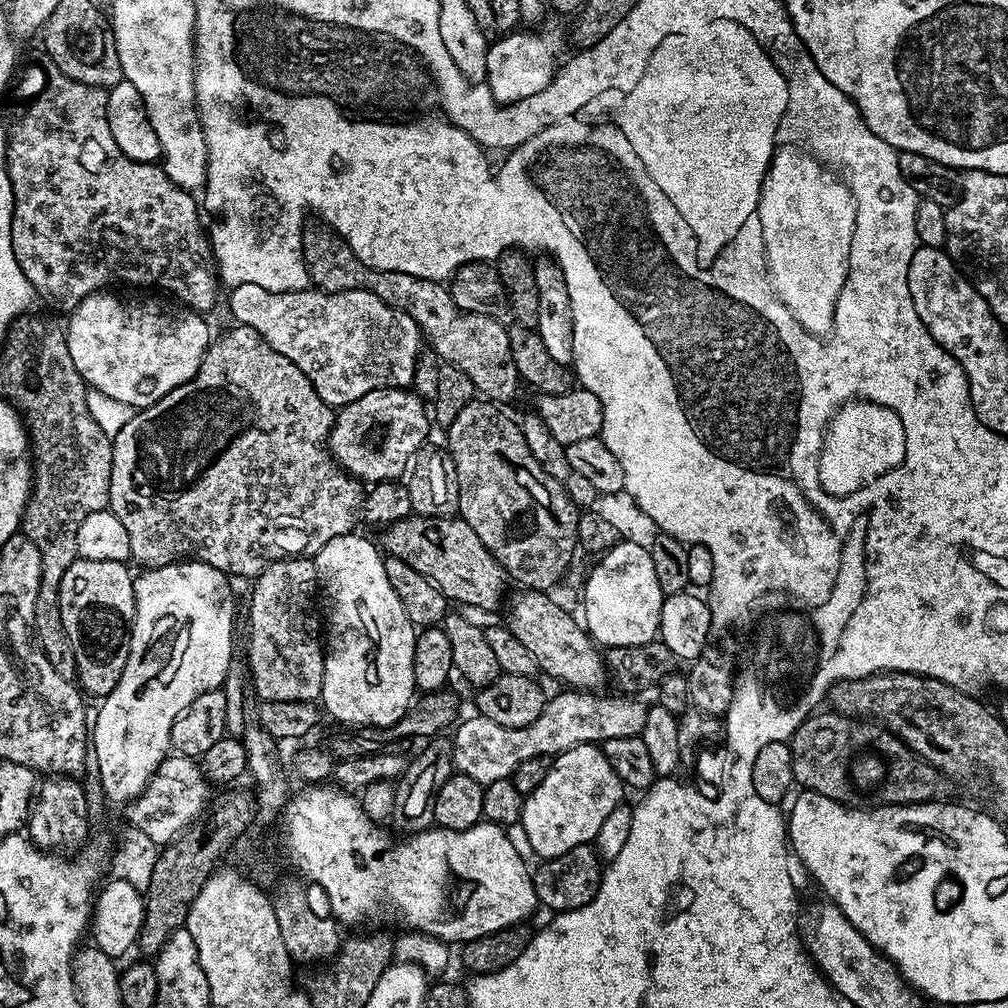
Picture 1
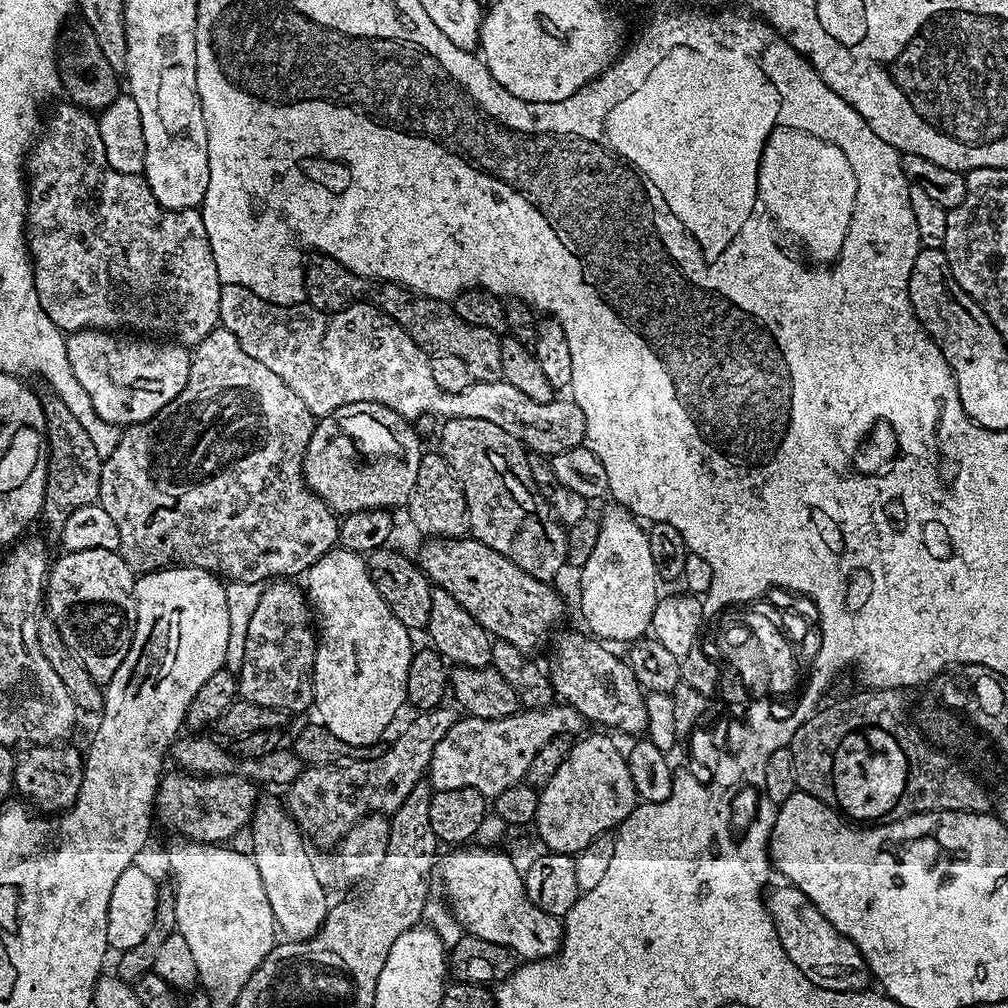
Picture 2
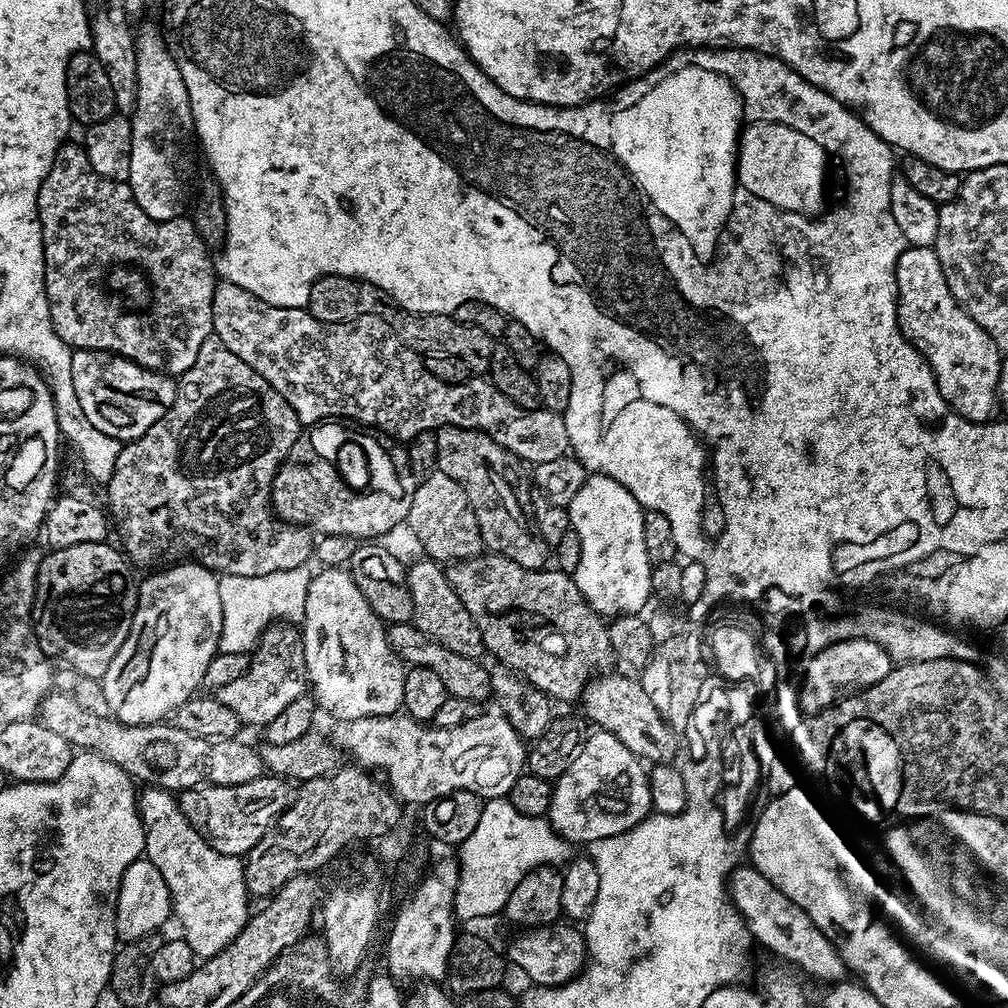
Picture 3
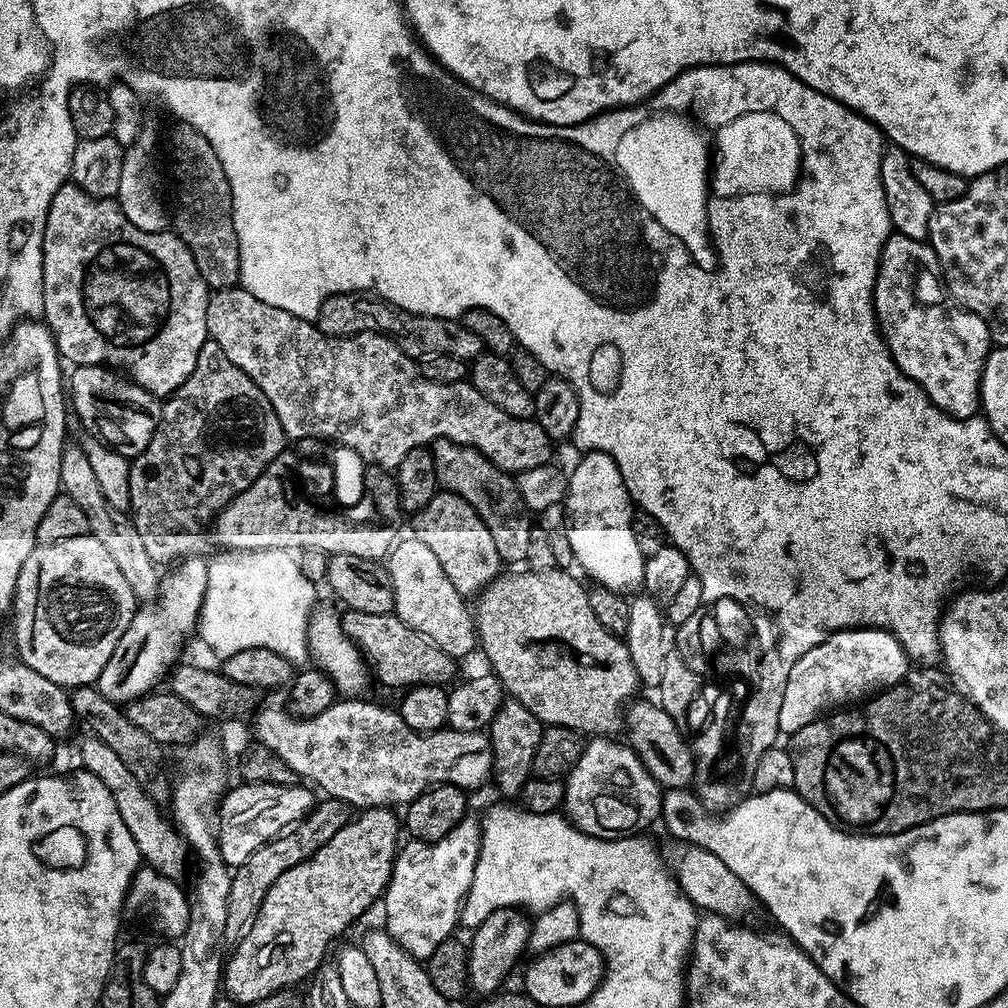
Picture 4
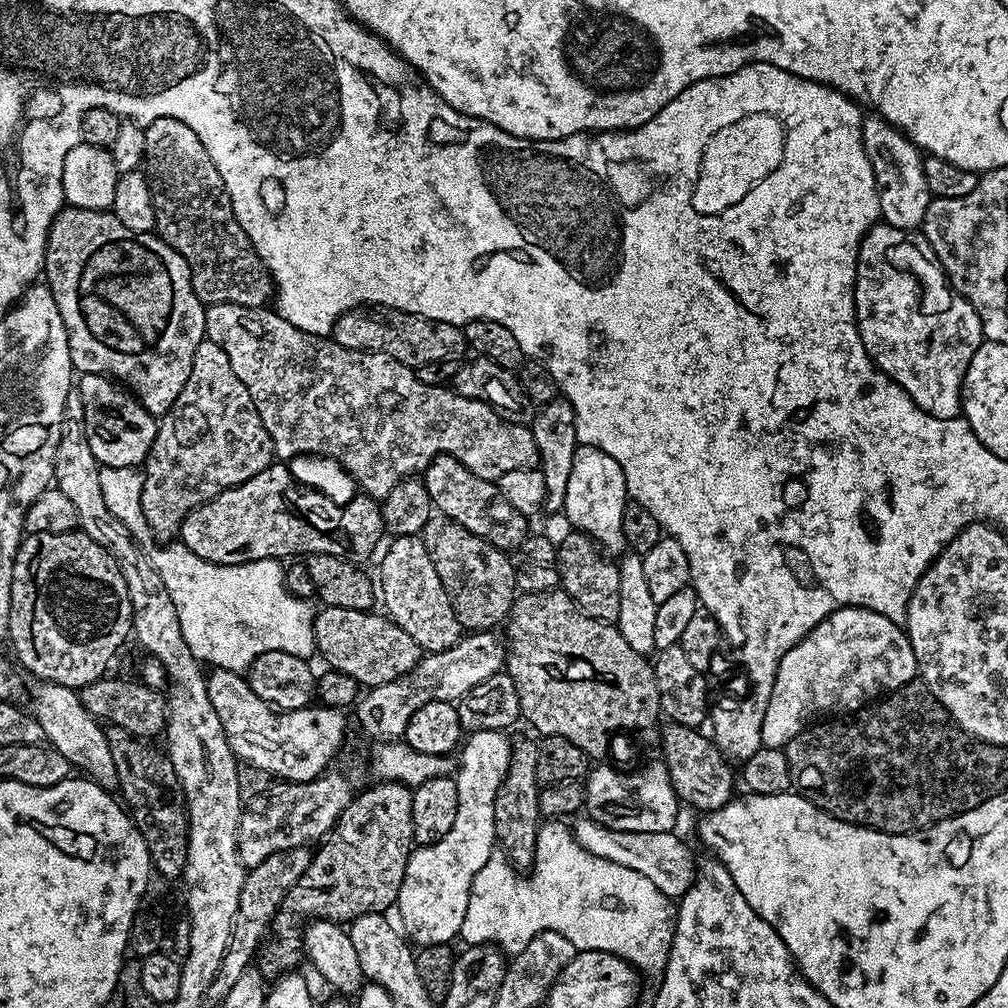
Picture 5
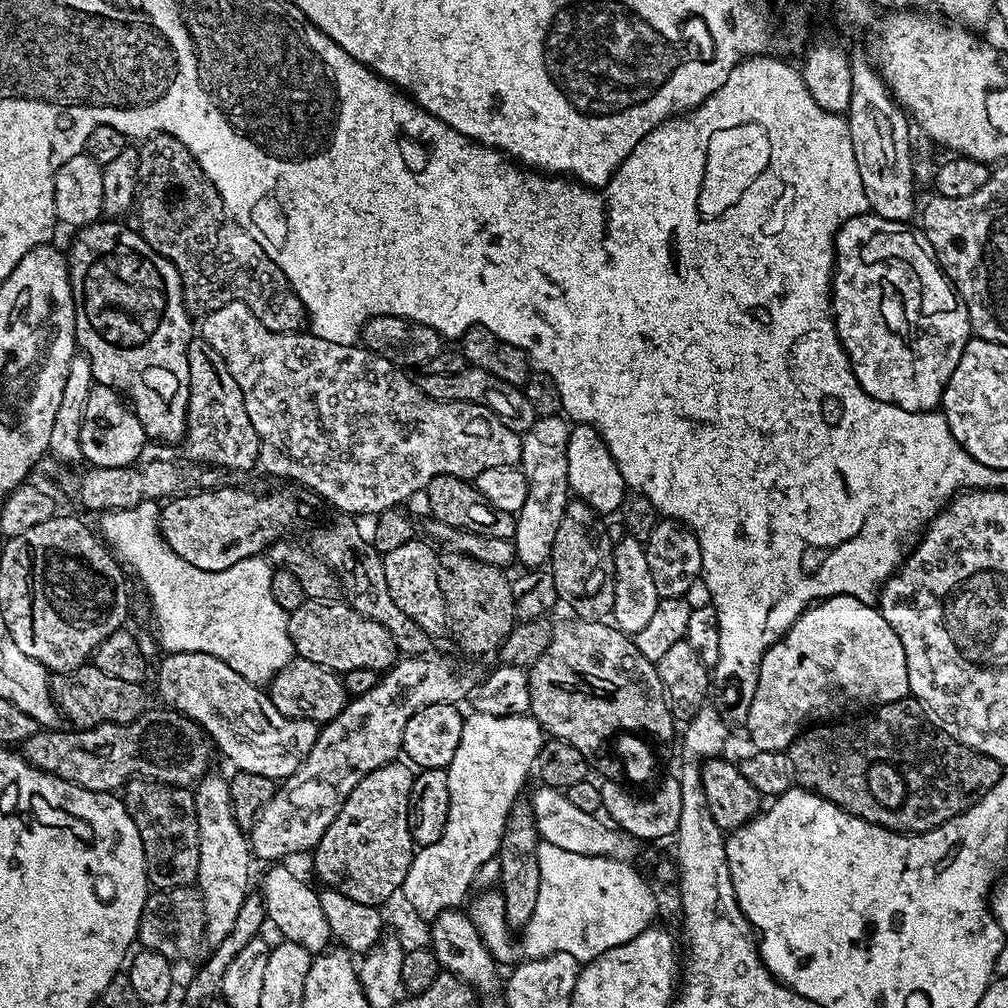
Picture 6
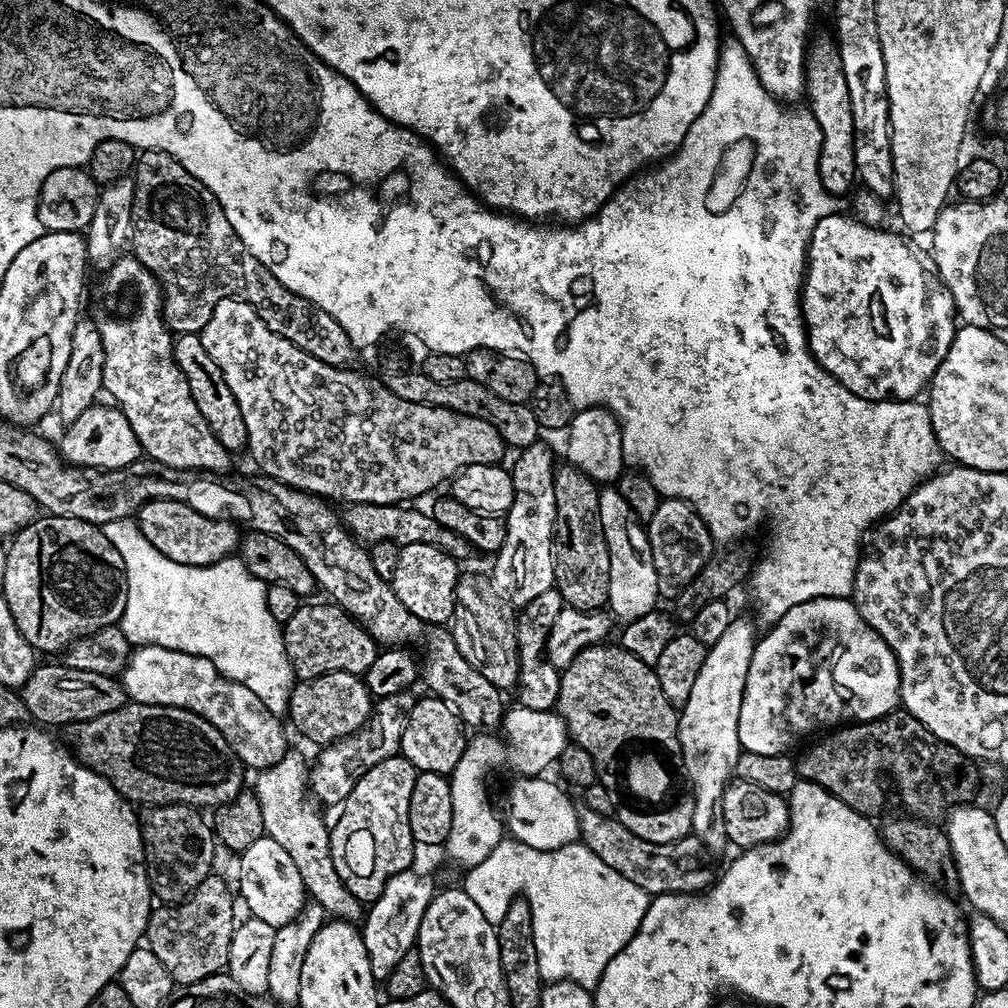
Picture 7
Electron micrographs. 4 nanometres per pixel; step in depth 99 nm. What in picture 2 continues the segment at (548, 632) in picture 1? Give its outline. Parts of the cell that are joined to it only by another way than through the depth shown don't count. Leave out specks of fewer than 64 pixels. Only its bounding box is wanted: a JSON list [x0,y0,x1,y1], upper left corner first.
[550,632,647,733]

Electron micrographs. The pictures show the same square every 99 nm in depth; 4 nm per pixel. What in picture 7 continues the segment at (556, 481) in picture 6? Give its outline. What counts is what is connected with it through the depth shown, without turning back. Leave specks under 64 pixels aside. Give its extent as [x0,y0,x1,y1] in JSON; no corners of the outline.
[490,440,556,608]

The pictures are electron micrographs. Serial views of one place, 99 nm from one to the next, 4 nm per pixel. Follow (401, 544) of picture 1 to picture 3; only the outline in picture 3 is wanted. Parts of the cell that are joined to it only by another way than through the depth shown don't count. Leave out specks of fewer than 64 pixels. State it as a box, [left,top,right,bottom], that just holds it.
[447,554,614,701]

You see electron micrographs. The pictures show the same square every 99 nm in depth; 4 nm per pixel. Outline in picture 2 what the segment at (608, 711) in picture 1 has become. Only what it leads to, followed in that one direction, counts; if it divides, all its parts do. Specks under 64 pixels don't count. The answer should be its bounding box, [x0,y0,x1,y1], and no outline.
[426,702,584,798]

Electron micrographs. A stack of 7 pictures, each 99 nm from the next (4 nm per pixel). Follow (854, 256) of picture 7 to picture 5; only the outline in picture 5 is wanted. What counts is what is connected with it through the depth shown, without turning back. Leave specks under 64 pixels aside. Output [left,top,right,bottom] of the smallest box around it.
[853,222,985,420]

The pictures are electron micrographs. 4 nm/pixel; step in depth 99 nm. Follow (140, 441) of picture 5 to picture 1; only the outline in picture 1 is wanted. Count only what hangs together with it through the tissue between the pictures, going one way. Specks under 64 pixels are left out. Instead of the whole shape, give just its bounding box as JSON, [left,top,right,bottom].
[66,290,210,410]

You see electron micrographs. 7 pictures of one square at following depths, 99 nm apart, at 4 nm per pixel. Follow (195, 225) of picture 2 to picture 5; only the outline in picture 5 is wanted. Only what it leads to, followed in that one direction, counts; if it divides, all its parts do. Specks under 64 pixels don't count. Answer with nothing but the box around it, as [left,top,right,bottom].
[42,206,206,417]

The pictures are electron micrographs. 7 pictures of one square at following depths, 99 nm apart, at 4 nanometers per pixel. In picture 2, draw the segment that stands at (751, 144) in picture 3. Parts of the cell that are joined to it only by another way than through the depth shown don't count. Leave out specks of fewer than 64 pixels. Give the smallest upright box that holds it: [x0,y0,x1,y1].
[756,120,857,263]

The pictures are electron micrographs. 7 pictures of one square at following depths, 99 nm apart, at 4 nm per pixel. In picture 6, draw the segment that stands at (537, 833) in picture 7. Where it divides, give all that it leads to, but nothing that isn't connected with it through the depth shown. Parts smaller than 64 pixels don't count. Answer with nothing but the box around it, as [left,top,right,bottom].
[530,786,642,861]

